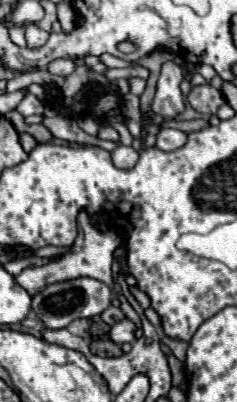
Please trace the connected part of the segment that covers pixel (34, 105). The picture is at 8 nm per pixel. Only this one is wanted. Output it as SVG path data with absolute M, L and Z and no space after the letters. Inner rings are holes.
M28 93L18 104L16 110L24 117L31 115L43 115L44 106L36 96Z

